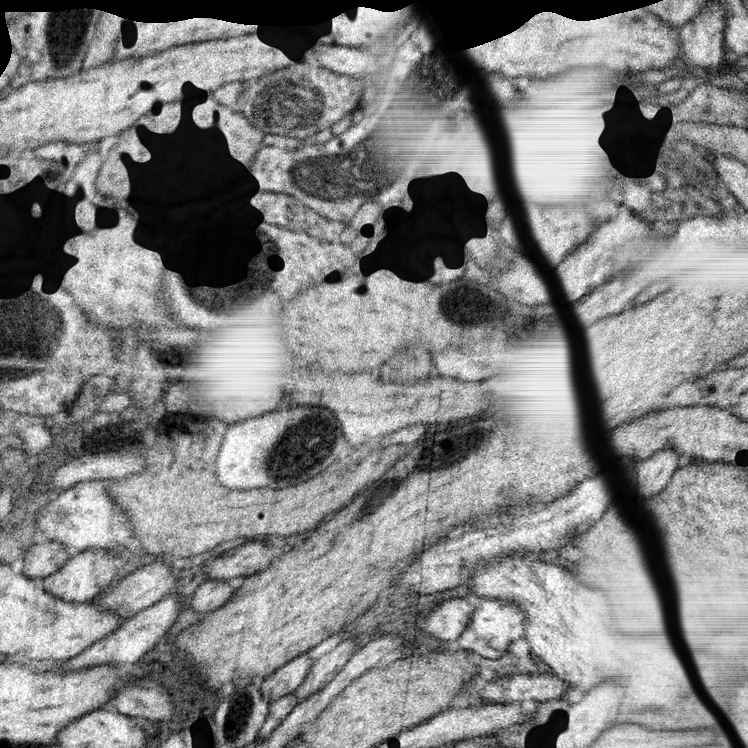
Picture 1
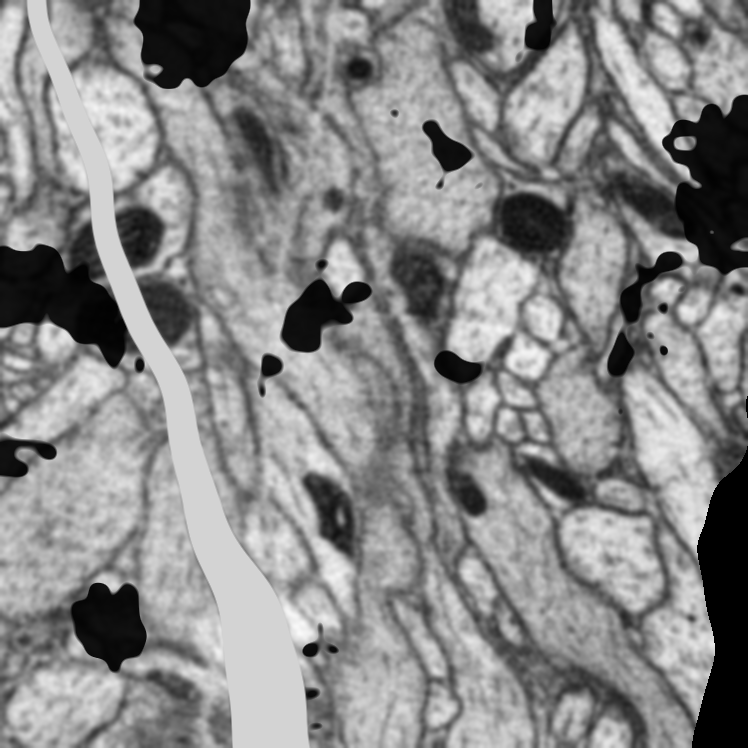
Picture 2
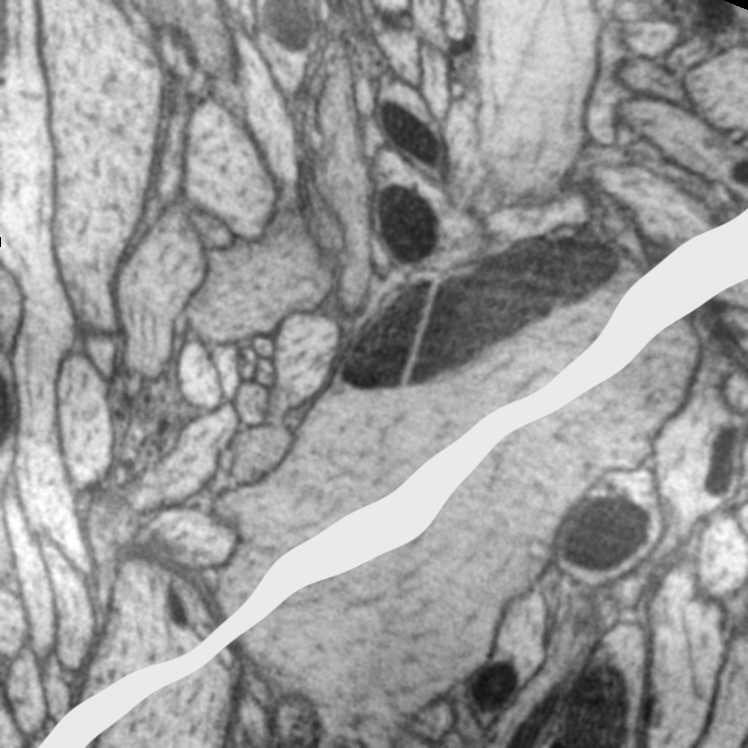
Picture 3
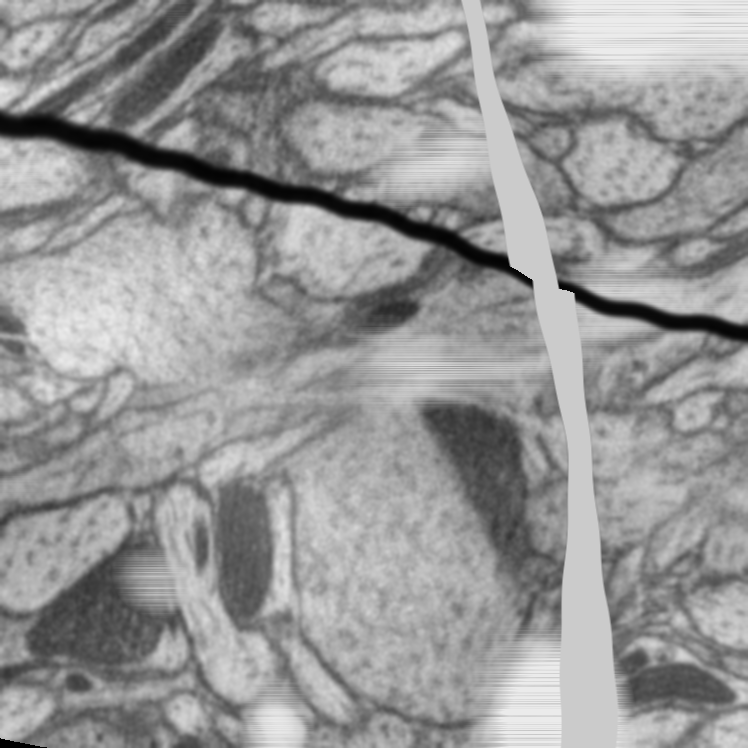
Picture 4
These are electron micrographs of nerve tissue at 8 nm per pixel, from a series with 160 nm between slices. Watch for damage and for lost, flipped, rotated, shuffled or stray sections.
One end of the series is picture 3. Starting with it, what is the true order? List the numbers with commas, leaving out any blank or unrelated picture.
3, 4, 2, 1

